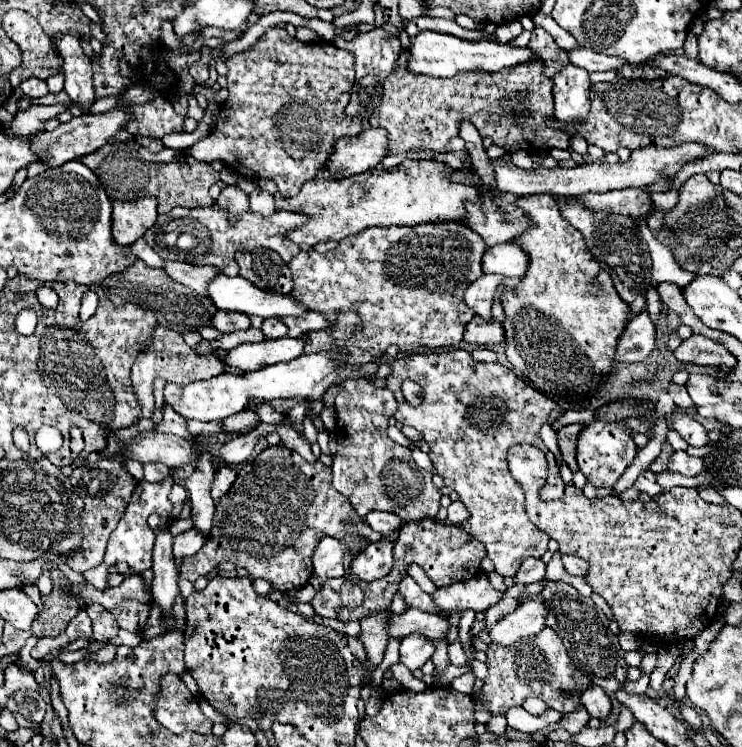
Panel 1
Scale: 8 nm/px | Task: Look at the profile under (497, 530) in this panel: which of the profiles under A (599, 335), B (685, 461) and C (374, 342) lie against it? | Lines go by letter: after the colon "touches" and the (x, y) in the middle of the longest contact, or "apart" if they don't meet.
A: touches (542, 393)
B: apart
C: touches (429, 349)

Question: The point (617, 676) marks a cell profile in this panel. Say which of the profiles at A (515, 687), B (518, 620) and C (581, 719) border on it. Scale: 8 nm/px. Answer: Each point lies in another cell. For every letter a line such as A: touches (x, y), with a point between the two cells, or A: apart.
A: touches (568, 654)
B: touches (545, 608)
C: apart

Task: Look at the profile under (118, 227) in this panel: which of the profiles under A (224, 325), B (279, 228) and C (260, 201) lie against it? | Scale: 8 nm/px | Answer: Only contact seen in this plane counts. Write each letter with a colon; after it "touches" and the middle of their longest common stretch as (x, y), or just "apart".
A: apart
B: touches (152, 226)
C: apart

